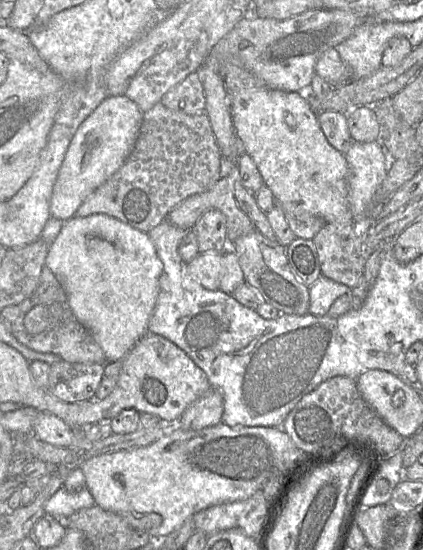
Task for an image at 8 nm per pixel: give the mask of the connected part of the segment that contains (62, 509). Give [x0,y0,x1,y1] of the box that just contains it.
[44,486,94,521]

